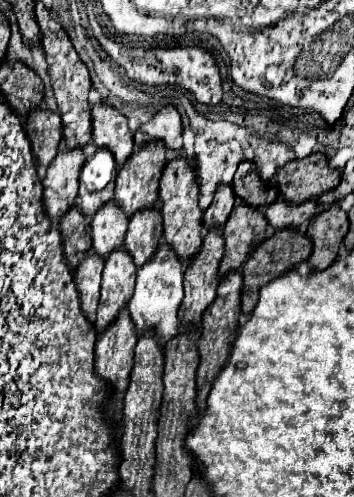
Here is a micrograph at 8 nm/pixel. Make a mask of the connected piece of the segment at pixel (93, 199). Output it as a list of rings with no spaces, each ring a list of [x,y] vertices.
[[[104,188],[102,192],[94,192],[94,194],[80,190],[76,202],[78,202],[80,210],[82,210],[86,216],[92,216],[92,214],[96,212],[96,208],[100,208],[100,204],[112,200],[112,190],[114,190],[114,188]]]

